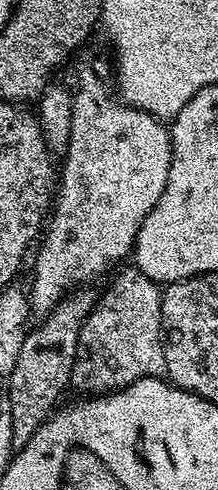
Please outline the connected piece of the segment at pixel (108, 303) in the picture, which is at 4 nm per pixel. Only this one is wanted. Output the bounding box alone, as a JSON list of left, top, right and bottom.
[70,269,165,394]

